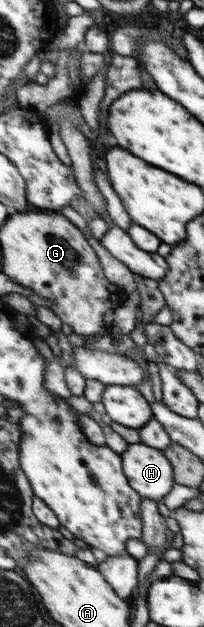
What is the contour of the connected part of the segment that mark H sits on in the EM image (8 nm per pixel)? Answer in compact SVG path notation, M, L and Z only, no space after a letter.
M133 443L122 457L129 483L142 497L162 502L173 491L177 483L174 466L163 450Z

